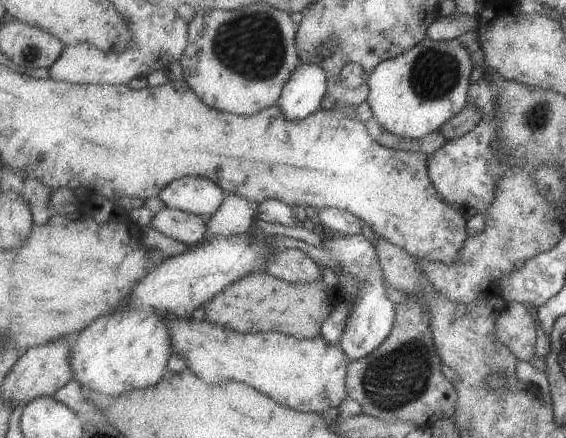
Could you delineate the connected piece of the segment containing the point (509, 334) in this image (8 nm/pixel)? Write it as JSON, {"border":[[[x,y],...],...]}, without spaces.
{"border":[[[510,302],[507,309],[500,313],[496,323],[496,332],[498,340],[509,347],[509,349],[518,357],[519,360],[530,361],[540,370],[547,367],[545,357],[537,357],[535,355],[535,347],[537,347],[537,321],[533,319],[531,311],[521,302]]]}

